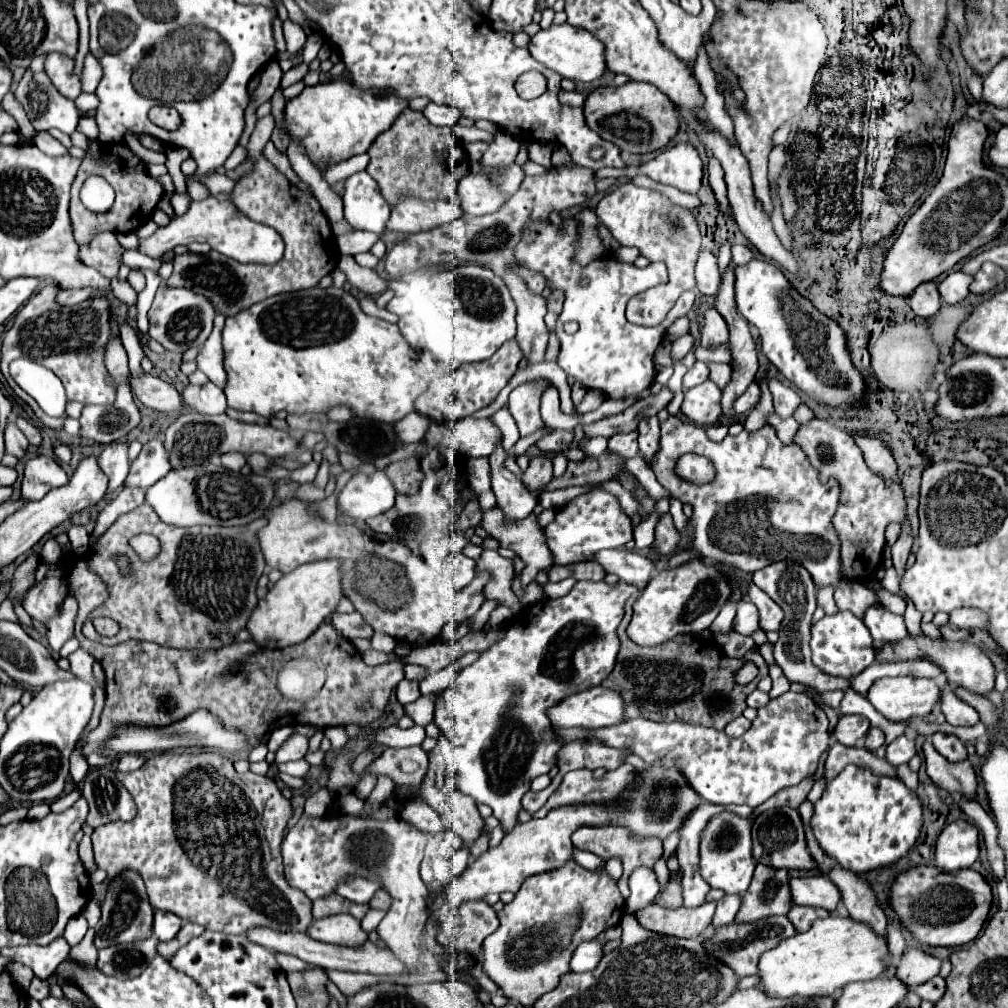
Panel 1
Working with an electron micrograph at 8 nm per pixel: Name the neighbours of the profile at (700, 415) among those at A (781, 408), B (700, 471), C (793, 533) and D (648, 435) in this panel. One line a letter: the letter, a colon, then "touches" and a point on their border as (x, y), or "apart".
A: apart
B: apart
C: touches (691, 421)
D: apart

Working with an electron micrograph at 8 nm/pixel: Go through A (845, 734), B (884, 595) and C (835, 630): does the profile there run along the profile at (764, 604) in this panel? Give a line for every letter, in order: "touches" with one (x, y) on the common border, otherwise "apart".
A: apart
B: apart
C: apart

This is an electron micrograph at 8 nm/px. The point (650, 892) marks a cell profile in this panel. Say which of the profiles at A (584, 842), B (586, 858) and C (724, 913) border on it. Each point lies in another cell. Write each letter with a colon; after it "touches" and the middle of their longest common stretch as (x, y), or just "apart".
A: touches (632, 873)
B: apart
C: apart

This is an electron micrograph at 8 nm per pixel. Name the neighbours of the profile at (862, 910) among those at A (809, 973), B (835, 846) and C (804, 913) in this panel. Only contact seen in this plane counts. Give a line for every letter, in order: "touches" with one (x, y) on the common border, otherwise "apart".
A: touches (868, 925)
B: touches (847, 869)
C: apart

